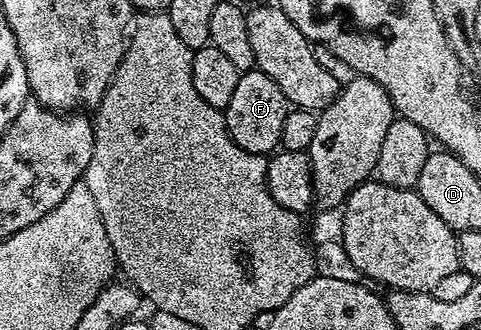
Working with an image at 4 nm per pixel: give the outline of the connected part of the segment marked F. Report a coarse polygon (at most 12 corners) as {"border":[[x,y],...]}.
{"border":[[257,68],[239,75],[223,116],[241,149],[273,153],[290,105]]}

